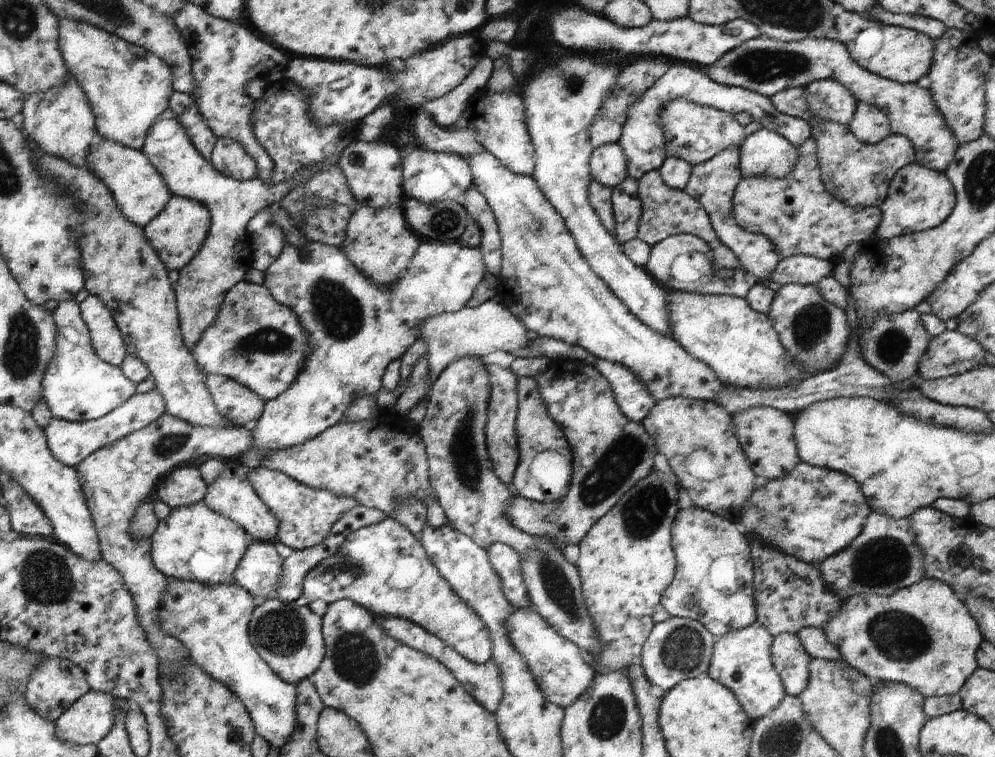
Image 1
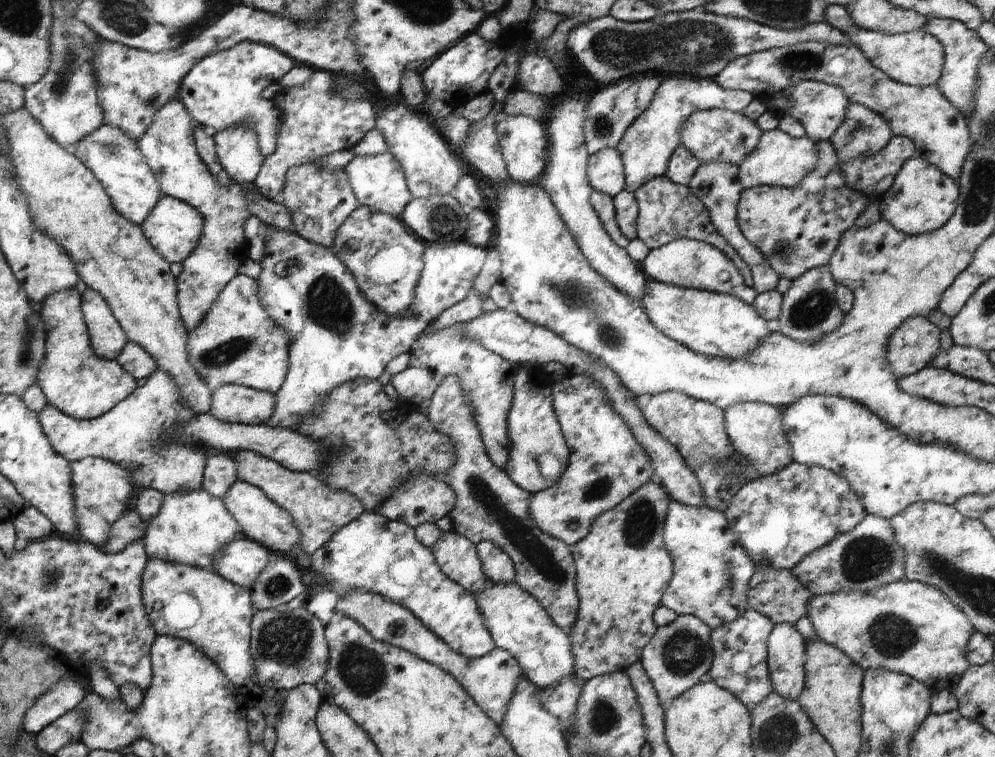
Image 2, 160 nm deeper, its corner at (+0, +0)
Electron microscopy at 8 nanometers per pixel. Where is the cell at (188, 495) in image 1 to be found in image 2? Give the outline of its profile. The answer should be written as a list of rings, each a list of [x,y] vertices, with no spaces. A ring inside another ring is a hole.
[[[156,368],[142,386],[135,387],[127,398],[101,416],[74,419],[51,405],[45,405],[36,415],[51,448],[65,460],[97,457],[111,461],[127,471],[136,490],[153,489],[165,496],[199,489],[207,458],[199,446],[174,439],[174,429],[195,416],[186,404],[181,403],[179,396],[171,375]]]

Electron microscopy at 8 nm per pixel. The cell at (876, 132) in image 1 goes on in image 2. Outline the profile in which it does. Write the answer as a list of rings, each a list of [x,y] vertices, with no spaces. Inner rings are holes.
[[[849,102],[843,120],[828,141],[836,157],[841,161],[848,161],[874,155],[891,137],[890,128],[881,115],[863,105]]]

